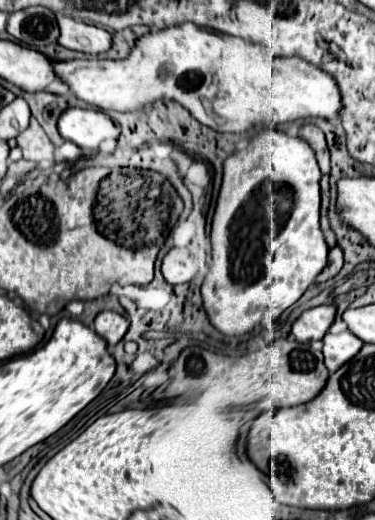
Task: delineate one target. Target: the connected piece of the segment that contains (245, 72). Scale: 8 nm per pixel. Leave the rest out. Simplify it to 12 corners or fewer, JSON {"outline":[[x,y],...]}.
{"outline":[[183,23],[55,63],[83,103],[217,133],[339,121],[331,73]]}

